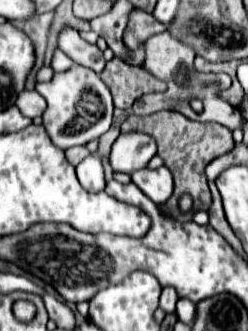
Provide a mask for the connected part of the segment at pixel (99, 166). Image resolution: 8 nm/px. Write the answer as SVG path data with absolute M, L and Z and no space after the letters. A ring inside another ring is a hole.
M91 153L77 165L77 177L87 191L103 191L105 175L103 175L103 159L97 153Z

